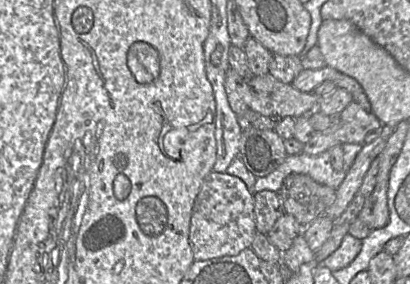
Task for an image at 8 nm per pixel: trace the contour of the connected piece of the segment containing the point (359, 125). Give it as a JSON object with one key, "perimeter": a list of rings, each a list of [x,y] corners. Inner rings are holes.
{"perimeter":[[[352,101],[340,114],[339,122],[329,129],[316,132],[304,145],[302,153],[318,155],[336,145],[355,143],[365,145],[381,133],[383,123]]]}

